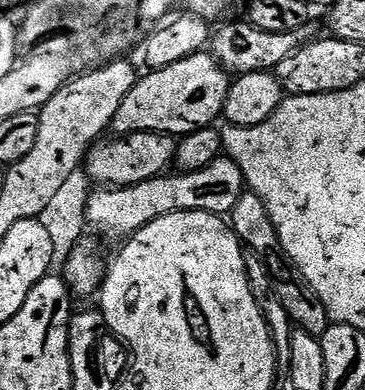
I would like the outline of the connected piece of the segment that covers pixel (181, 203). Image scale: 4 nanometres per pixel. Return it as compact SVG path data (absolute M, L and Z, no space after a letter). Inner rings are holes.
M219 156L212 164L199 170L189 172L167 172L157 178L149 178L135 186L119 186L117 188L98 188L88 197L86 208L86 226L99 234L102 238L119 238L125 240L135 234L140 228L147 226L152 220L160 216L168 216L172 212L208 212L219 216L229 215L232 208L236 208L236 200L247 189L244 176L240 168L230 158Z

